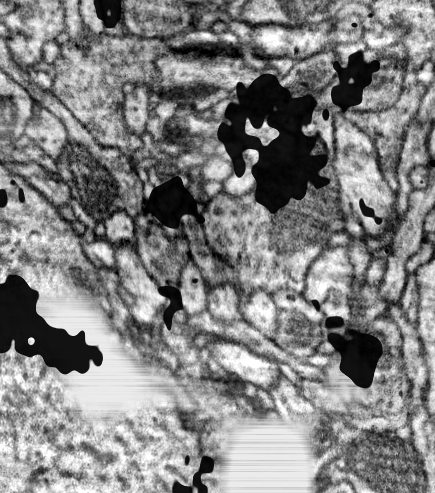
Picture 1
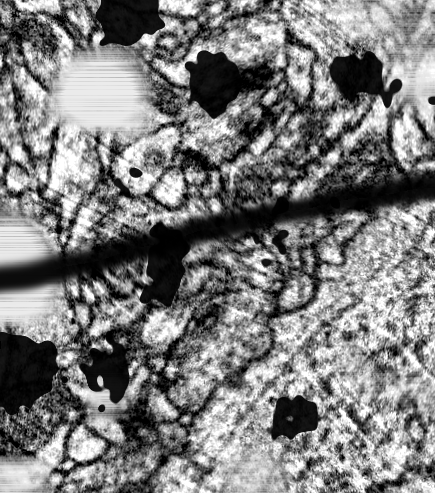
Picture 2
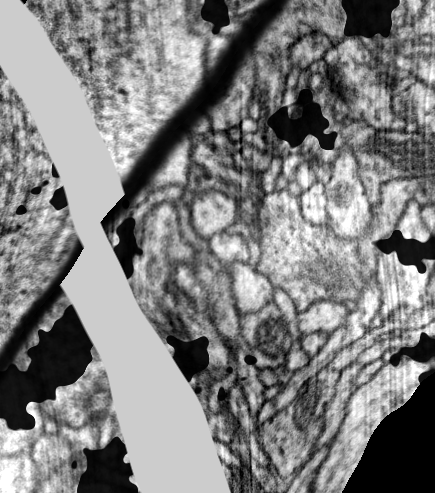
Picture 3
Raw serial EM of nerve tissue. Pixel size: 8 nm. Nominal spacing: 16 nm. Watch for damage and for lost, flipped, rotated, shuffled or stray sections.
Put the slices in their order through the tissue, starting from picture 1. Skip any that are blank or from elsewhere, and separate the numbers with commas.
1, 3, 2

